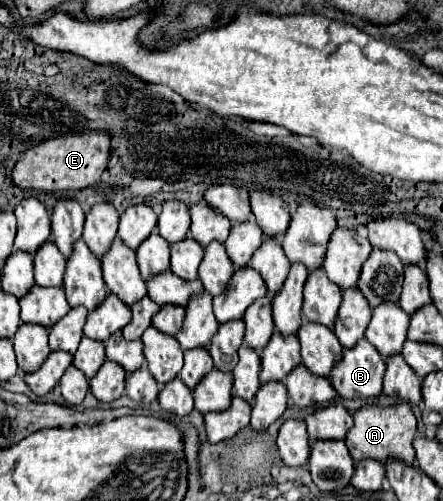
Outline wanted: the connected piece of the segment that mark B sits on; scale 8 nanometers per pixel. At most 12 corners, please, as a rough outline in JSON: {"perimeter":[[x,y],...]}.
{"perimeter":[[363,338],[333,368],[345,400],[379,398],[385,360]]}

